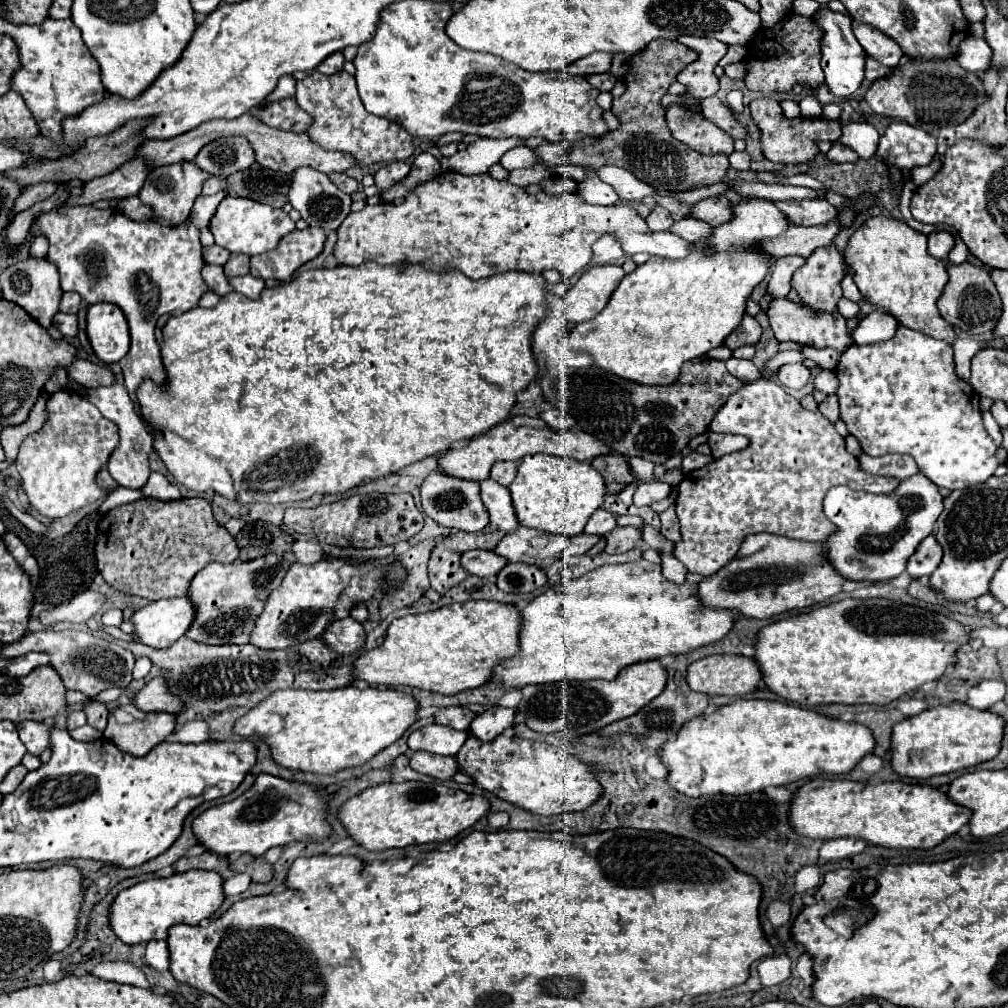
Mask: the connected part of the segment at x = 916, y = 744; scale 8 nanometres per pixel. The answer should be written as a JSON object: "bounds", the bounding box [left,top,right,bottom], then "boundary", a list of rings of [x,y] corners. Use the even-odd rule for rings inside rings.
{"bounds":[891,702,1005,780],"boundary":[[[963,702],[929,708],[917,716],[905,718],[891,732],[891,768],[901,778],[927,780],[937,774],[949,774],[977,766],[997,756],[1001,748],[1005,720],[989,710],[975,710]]]}

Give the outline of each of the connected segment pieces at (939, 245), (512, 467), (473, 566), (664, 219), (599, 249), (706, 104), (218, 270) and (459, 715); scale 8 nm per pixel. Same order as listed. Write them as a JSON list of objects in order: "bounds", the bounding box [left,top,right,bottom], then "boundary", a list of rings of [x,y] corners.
[{"bounds":[927,230,955,260],"boundary":[[[935,230],[935,232],[931,232],[927,238],[929,238],[929,242],[927,242],[927,252],[929,252],[931,256],[939,258],[939,260],[947,260],[949,252],[951,252],[953,246],[955,246],[953,234],[947,232],[947,230]]]},{"bounds":[491,462,517,486],"boundary":[[[495,462],[491,468],[491,478],[503,486],[509,486],[517,474],[517,462]]]},{"bounds":[461,550,505,576],"boundary":[[[469,550],[461,556],[461,564],[469,574],[475,576],[495,576],[505,564],[505,558],[499,558],[499,554],[491,550]]]},{"bounds":[645,206,673,230],"boundary":[[[655,206],[651,210],[651,214],[645,218],[645,222],[651,230],[669,230],[671,224],[673,224],[673,218],[671,218],[669,210],[665,210],[661,206]]]},{"bounds":[591,234,623,266],"boundary":[[[605,234],[603,238],[599,238],[599,242],[595,242],[595,246],[591,246],[593,250],[593,258],[591,258],[591,266],[597,264],[607,264],[611,260],[617,260],[623,256],[623,250],[619,246],[619,242],[615,242],[613,236]]]},{"bounds":[701,96,747,138],"boundary":[[[717,96],[701,102],[701,114],[723,128],[731,138],[747,138],[747,130],[733,118],[731,110],[727,110],[727,106]]]},{"bounds":[201,264,233,296],"boundary":[[[205,264],[203,270],[201,270],[201,276],[203,276],[203,280],[207,282],[209,290],[213,290],[213,292],[219,294],[219,296],[225,296],[225,294],[229,294],[229,292],[233,290],[233,288],[229,286],[227,276],[223,274],[223,268],[221,268],[221,266]]]},{"bounds":[433,706,475,730],"boundary":[[[447,706],[447,708],[441,708],[433,718],[437,724],[451,726],[455,730],[469,730],[469,724],[473,722],[475,712],[471,712],[465,706]]]}]

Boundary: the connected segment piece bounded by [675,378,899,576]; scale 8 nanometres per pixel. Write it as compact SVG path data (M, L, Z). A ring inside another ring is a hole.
M755 380L745 384L737 394L727 398L727 402L715 414L715 420L709 426L711 432L743 434L749 438L749 446L741 452L723 456L713 464L685 474L679 484L677 496L677 516L681 522L681 542L675 544L675 556L701 576L715 574L719 566L725 566L735 558L741 542L749 534L769 532L775 536L805 540L805 542L823 542L835 526L823 514L823 498L833 486L849 486L873 494L889 494L899 484L895 478L867 474L859 468L859 462L853 454L845 450L845 440L839 438L833 424L817 410L805 410L799 400L789 396L781 384L775 380Z

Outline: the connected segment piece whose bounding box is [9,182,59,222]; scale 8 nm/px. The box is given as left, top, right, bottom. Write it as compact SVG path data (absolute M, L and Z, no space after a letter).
M43 182L43 184L31 184L31 186L23 188L23 194L19 194L19 198L15 200L15 206L11 208L11 218L9 218L9 222L13 220L15 214L19 214L19 212L23 212L23 210L29 210L29 208L31 208L35 202L39 202L39 200L49 198L49 196L57 190L57 186L59 186L59 184L55 184L55 182Z

